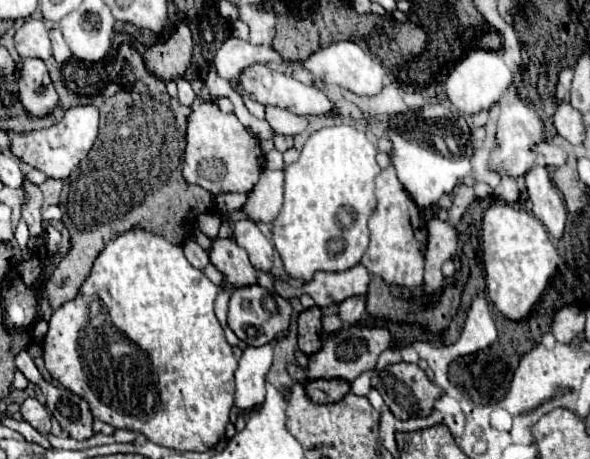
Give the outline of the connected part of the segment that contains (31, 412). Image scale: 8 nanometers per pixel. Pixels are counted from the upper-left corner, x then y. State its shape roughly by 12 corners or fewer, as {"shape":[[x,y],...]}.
{"shape":[[36,399],[20,407],[24,421],[44,437],[50,433],[50,417]]}

